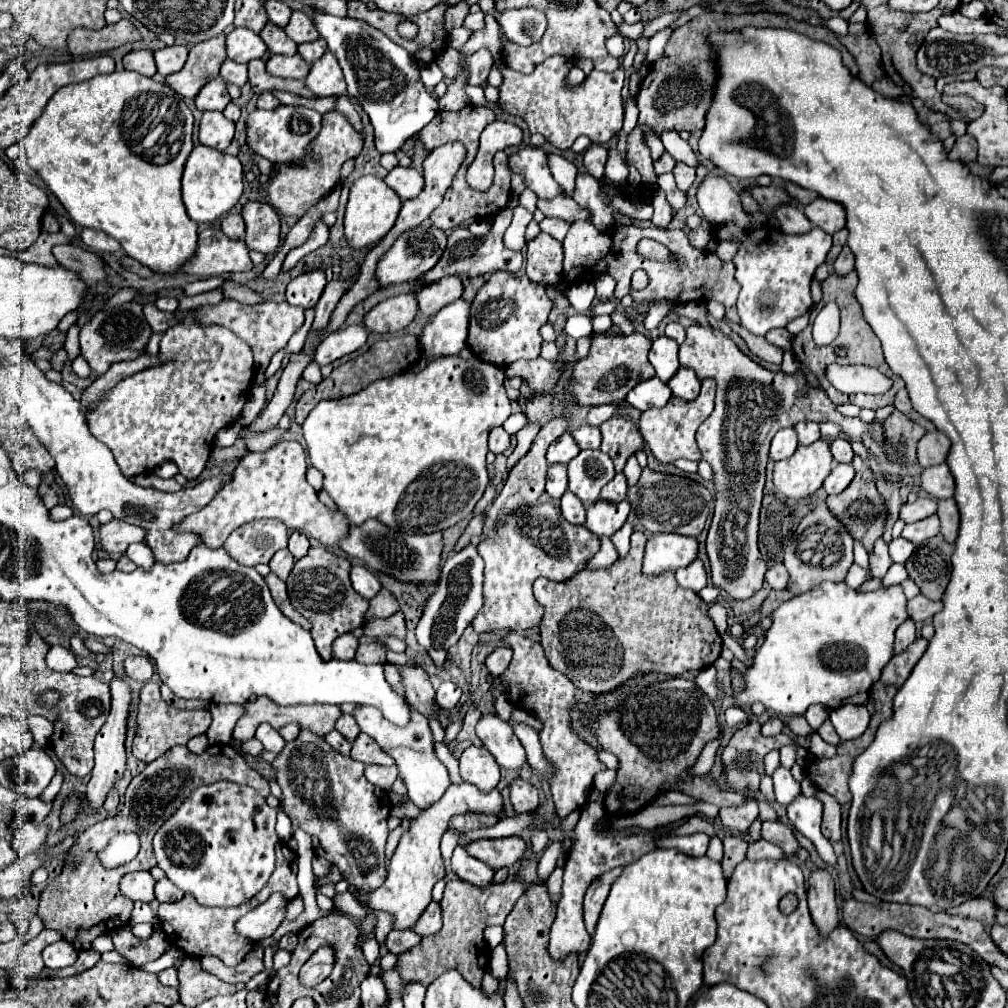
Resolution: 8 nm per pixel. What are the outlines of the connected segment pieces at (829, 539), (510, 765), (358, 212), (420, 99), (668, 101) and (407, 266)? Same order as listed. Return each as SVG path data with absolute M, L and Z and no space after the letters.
M826 502L818 504L798 524L794 536L790 538L784 550L784 566L788 568L788 574L790 574L788 590L796 596L812 590L824 580L844 582L850 566L854 564L852 544L854 544L854 538L850 536L850 532L846 532L846 528L842 528L842 522L828 510Z
M486 714L476 724L476 734L482 740L484 748L496 758L502 768L518 770L526 764L526 752L516 738L510 724L500 720L496 714Z
M360 176L350 186L350 196L348 196L346 214L344 214L344 228L346 228L346 238L348 238L350 246L352 248L366 248L366 246L378 242L382 236L386 236L396 222L400 206L402 206L402 200L382 178Z
M312 10L312 18L320 36L328 42L328 50L334 52L344 70L348 96L356 98L370 116L378 152L402 150L406 140L416 136L438 112L438 100L434 100L420 82L416 60L402 46L362 20L336 18L318 10Z
M762 12L762 14L702 14L692 18L688 24L680 26L678 30L672 32L666 48L664 48L664 58L660 58L658 62L654 62L650 66L648 76L642 80L640 86L640 96L638 96L638 110L640 110L640 124L648 124L652 126L652 130L656 134L660 134L662 130L688 130L688 132L698 132L704 128L704 118L706 118L706 110L710 106L712 100L712 90L714 90L714 82L716 82L716 70L714 70L714 62L712 62L712 52L714 48L710 48L706 44L706 36L710 32L718 32L718 30L740 30L746 24L750 26L774 26L774 28L790 28L794 32L804 32L806 36L814 38L814 40L822 40L834 48L838 48L844 56L844 64L854 72L854 76L858 76L858 66L854 62L854 56L836 40L834 32L830 32L828 28L822 26L810 26L806 22L798 22L786 14L770 14L770 12Z
M424 226L406 230L402 236L398 236L394 240L390 250L384 252L384 256L378 260L378 264L376 264L378 286L386 288L386 286L394 286L394 284L418 280L422 274L426 274L430 268L434 268L434 264L438 264L444 250L446 250L446 232L442 232L438 228L424 228Z

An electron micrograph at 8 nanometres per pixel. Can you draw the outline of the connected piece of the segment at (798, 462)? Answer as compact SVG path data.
M820 438L810 446L800 446L788 460L776 462L774 486L788 498L806 498L822 486L832 466L830 440Z

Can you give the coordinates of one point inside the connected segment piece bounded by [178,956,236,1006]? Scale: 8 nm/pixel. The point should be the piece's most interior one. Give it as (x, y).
(196, 986)

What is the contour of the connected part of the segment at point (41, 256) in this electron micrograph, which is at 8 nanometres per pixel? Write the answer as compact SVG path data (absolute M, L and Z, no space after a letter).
M42 232L38 242L30 250L24 250L24 252L14 254L14 256L18 256L22 262L38 262L42 266L56 266L58 262L52 256L52 246L64 244L64 242L68 242L68 238L62 232L54 232L54 234Z

